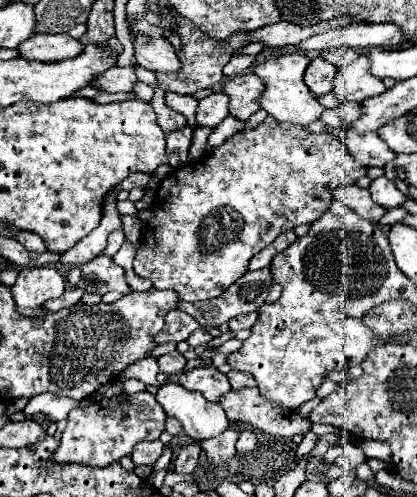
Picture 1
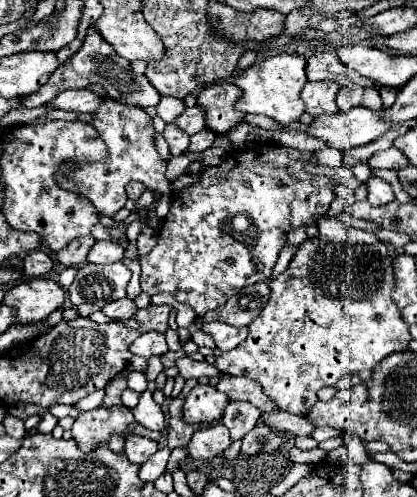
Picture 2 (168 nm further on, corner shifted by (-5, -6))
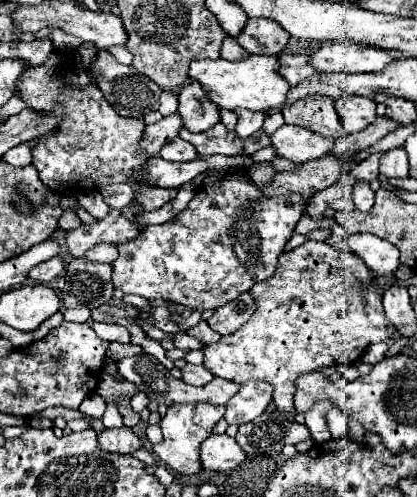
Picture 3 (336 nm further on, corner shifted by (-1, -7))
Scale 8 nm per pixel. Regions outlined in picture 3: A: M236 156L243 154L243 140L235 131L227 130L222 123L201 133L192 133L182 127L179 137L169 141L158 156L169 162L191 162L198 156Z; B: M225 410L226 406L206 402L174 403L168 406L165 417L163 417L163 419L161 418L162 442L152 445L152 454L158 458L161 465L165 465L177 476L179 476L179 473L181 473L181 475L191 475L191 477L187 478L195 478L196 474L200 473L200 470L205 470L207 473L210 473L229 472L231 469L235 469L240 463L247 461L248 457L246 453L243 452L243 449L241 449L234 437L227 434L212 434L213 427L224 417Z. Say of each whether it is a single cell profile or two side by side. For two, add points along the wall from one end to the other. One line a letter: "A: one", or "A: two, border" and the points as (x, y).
A: two, border (179, 137), (187, 140), (198, 155)
B: two, border (212, 434), (199, 447), (199, 459), (202, 469)

